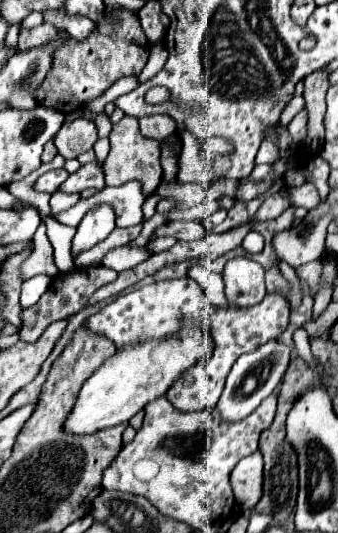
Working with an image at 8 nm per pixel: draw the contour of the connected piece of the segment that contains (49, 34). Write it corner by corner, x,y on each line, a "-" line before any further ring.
43,23
43,25
31,29
22,28
18,38
18,48
21,51
26,51
31,47
40,47
41,43
53,39
55,35
57,35
57,31
49,23

